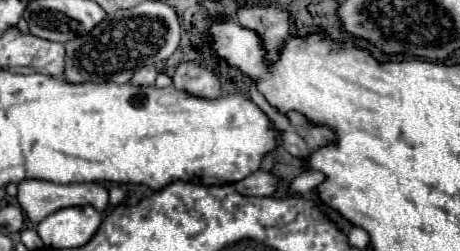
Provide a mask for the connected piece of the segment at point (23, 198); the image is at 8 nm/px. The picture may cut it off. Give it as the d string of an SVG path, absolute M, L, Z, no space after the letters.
M25 179L17 185L17 201L23 207L27 218L35 227L51 213L73 207L73 205L93 205L97 211L103 211L109 203L109 193L99 183L71 183L57 185L51 181Z

